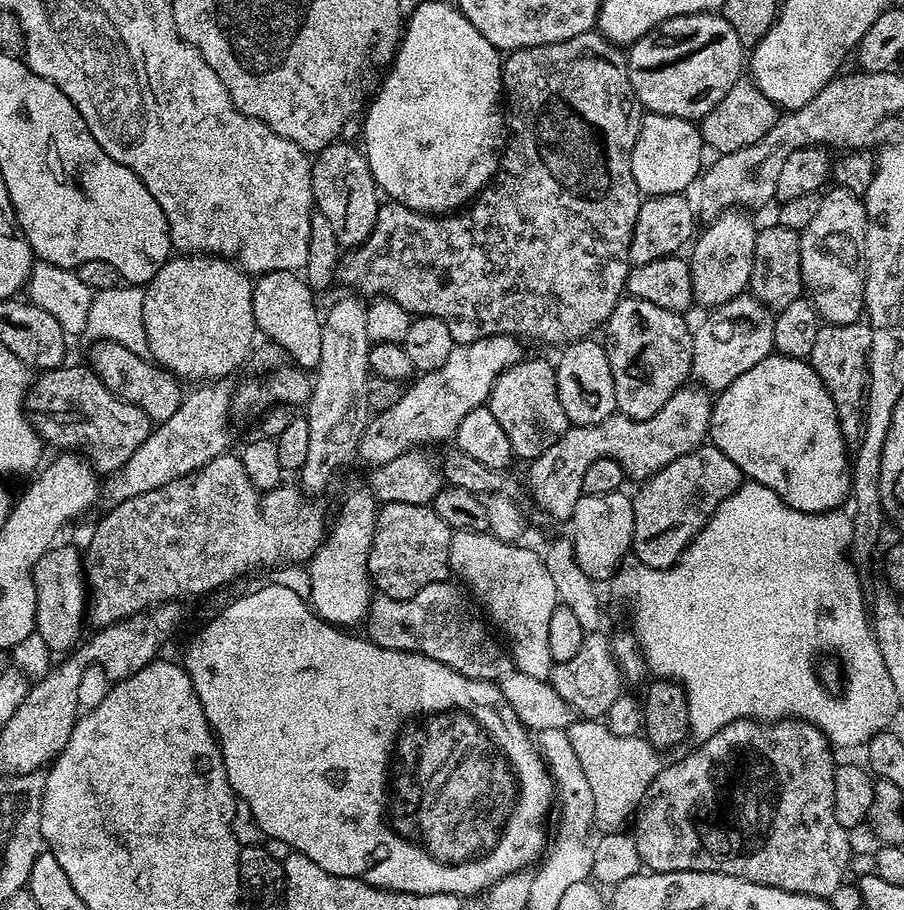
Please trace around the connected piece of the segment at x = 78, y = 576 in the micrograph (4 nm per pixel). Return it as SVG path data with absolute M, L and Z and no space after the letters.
M75 547L49 548L32 571L36 587L36 631L46 642L49 651L69 651L78 641L86 620L86 572L82 567L82 556Z

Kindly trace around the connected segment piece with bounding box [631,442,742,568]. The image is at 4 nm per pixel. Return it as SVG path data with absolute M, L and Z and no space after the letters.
M708 442L695 448L682 458L674 458L670 466L658 470L649 480L643 481L631 497L634 506L634 538L631 551L635 559L648 568L671 568L688 549L694 537L718 510L718 506L742 483L742 473L722 450Z

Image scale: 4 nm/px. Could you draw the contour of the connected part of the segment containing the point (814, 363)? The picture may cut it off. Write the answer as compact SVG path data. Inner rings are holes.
M867 322L824 324L814 338L814 350L810 357L812 369L818 378L822 378L834 402L844 439L852 446L859 444L864 434L864 402L868 390L868 351L871 341L872 327Z

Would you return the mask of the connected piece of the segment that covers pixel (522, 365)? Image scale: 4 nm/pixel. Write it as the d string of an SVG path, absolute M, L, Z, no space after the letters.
M519 360L510 366L494 382L492 393L488 395L487 408L498 418L498 426L506 432L506 438L512 443L512 451L524 462L539 458L562 434L566 434L569 422L562 402L558 402L558 382L553 361Z

